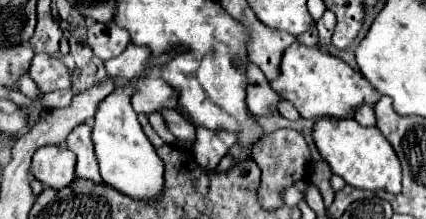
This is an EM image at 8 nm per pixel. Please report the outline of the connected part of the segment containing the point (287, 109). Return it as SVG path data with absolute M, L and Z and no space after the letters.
M281 100L281 102L277 104L277 112L279 112L283 118L287 118L287 120L297 120L297 118L299 118L299 112L297 112L295 106L293 106L291 102L287 102L287 100Z

